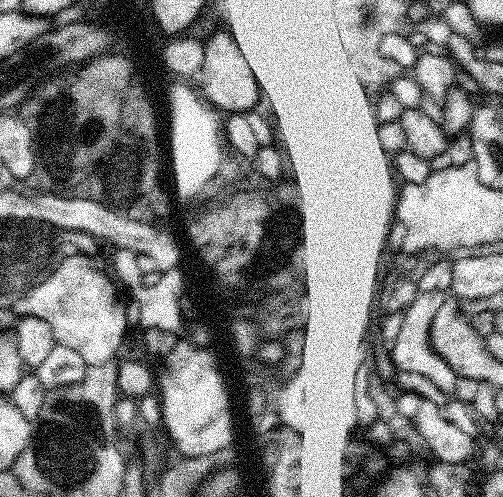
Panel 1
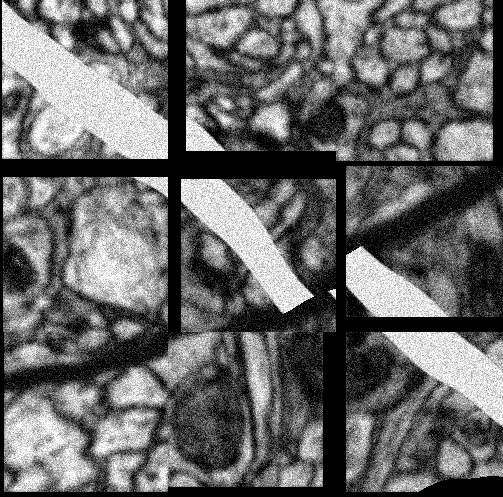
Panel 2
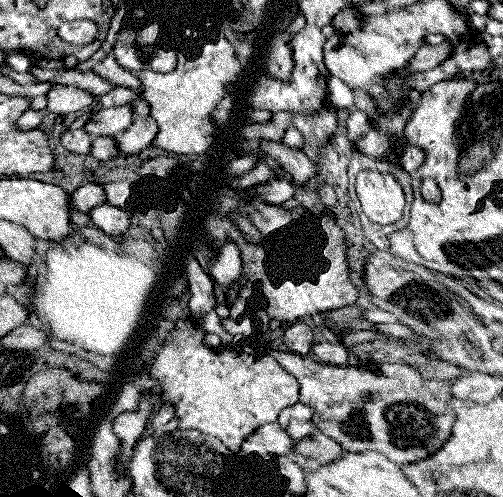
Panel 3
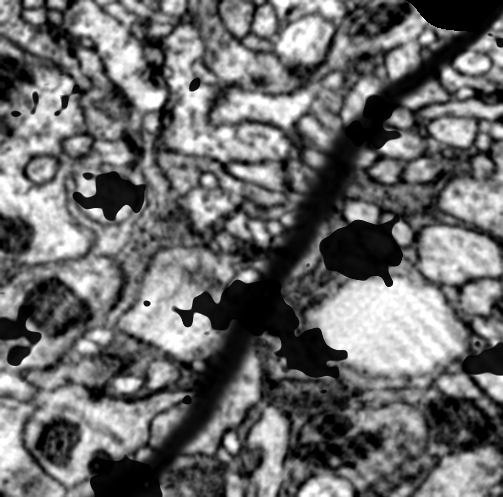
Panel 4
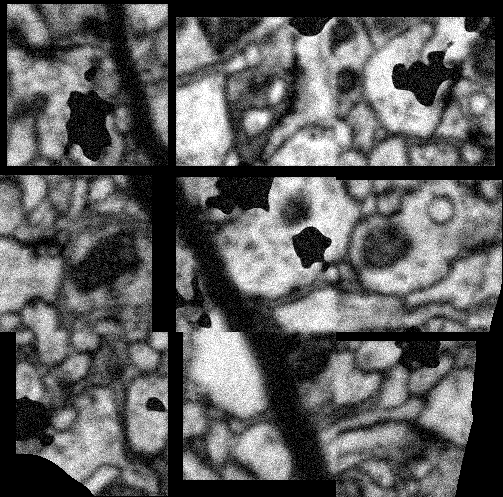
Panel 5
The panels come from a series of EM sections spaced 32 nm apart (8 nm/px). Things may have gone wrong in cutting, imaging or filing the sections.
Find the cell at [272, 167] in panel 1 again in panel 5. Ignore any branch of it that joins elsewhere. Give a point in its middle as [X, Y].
[107, 330]

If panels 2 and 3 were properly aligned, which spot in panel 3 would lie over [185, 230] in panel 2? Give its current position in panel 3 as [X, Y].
[254, 239]

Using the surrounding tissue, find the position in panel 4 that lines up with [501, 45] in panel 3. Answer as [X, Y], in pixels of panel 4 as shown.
[23, 31]

